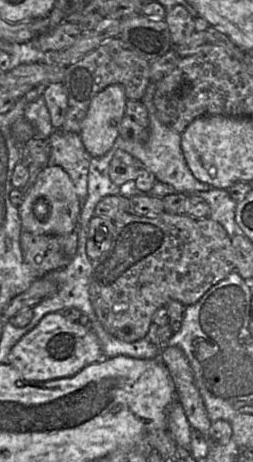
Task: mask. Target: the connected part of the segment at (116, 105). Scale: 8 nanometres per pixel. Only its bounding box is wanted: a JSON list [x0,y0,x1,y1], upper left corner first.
[79,84,126,157]

